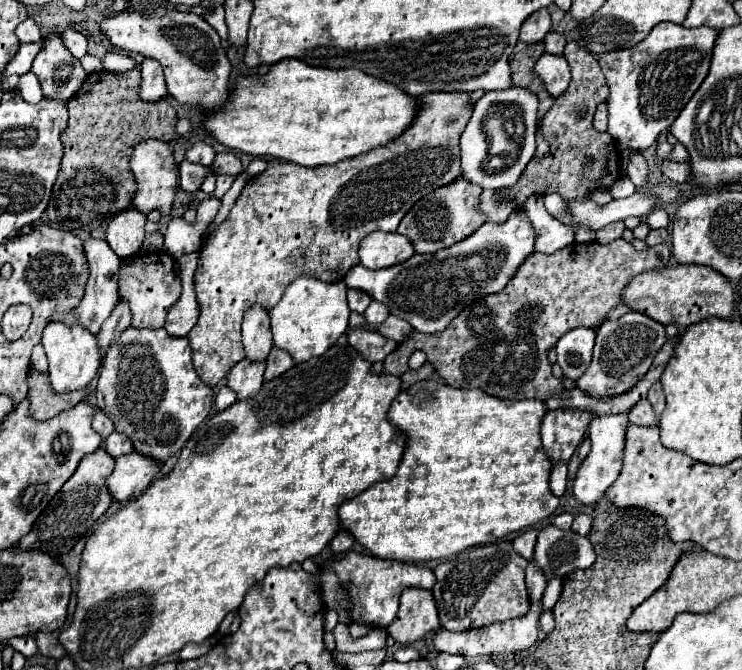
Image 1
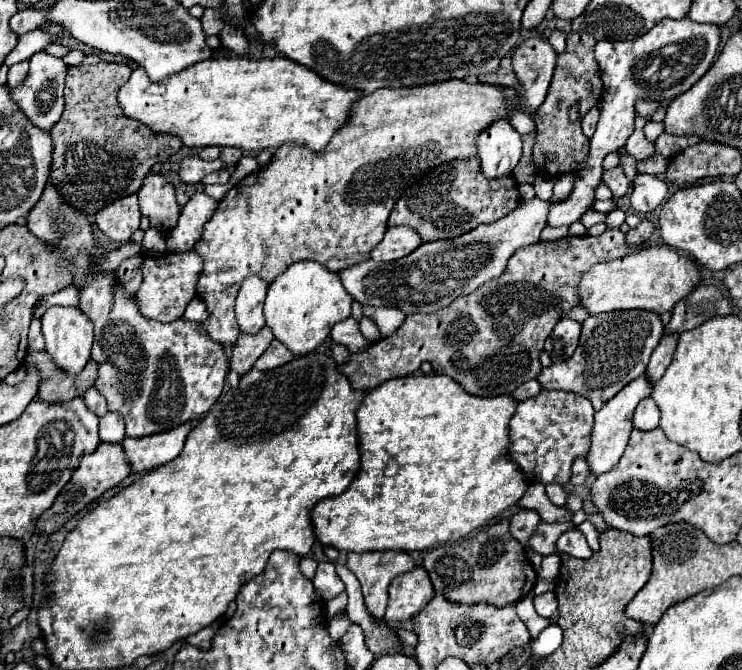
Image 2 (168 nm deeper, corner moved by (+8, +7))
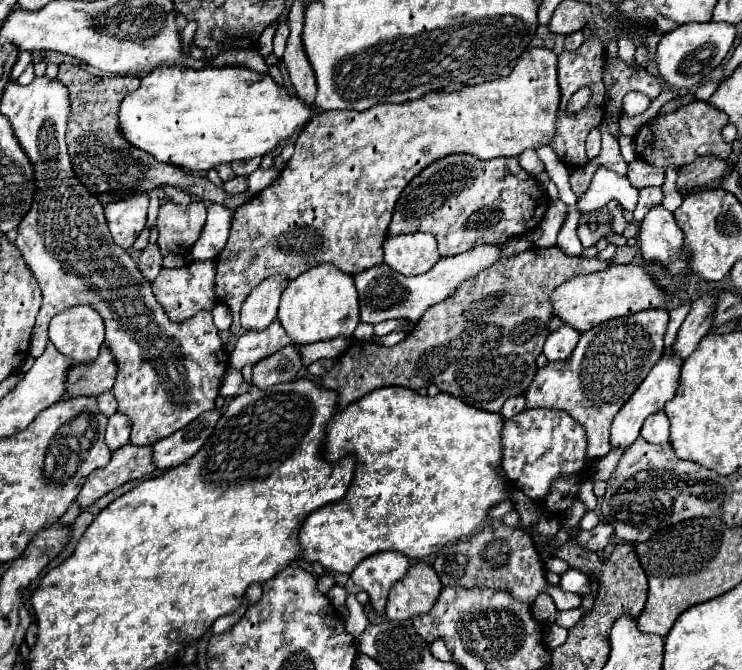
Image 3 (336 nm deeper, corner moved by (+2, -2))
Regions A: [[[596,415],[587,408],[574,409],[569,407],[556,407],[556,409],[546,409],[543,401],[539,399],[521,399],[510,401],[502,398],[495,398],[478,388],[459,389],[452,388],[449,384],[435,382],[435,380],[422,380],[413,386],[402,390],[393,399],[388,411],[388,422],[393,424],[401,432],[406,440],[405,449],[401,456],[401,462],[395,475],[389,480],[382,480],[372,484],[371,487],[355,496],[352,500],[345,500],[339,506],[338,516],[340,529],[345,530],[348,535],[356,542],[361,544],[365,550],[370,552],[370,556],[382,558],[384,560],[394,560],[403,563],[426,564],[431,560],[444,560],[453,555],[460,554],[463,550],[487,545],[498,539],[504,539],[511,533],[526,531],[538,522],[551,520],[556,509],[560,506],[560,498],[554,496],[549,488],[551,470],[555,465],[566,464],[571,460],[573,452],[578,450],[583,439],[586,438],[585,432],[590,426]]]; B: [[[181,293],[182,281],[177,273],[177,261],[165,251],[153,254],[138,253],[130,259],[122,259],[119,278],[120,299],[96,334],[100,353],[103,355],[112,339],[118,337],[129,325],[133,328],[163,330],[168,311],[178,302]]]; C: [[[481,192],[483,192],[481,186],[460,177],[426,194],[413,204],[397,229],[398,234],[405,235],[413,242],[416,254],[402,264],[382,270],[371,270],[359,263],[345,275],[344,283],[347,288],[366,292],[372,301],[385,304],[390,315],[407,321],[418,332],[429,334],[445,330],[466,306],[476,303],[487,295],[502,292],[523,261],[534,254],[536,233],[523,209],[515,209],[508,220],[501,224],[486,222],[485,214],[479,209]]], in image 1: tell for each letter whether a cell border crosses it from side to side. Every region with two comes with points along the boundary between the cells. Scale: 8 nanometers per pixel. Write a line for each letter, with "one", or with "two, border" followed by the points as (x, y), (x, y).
A: two, border (546, 409), (540, 417), (537, 435), (540, 438), (545, 458), (553, 467)
B: two, border (120, 299), (123, 298), (128, 304), (131, 312), (131, 324)
C: two, border (485, 223), (467, 237), (447, 247), (430, 253), (416, 253)

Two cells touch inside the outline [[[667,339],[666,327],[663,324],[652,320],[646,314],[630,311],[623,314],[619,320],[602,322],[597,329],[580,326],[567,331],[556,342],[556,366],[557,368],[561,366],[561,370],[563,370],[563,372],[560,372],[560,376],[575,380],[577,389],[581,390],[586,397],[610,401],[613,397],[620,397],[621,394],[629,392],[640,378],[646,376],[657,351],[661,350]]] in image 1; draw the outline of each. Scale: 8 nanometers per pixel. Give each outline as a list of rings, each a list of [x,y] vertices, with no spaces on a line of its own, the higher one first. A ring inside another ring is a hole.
[[[627,312],[619,320],[604,321],[596,329],[596,337],[589,368],[577,379],[577,389],[586,397],[610,401],[613,397],[629,392],[644,378],[657,351],[667,342],[666,327],[646,314]]]
[[[580,326],[572,328],[563,334],[562,338],[556,342],[557,363],[561,366],[560,376],[565,376],[571,380],[577,381],[589,368],[591,362],[596,329]]]

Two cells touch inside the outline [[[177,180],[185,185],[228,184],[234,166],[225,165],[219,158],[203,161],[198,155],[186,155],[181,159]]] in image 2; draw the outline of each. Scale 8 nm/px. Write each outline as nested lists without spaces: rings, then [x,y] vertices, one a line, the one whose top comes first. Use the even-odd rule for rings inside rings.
[[[186,155],[181,159],[178,169],[177,180],[185,185],[201,185],[202,179],[212,171],[225,169],[233,172],[234,166],[225,165],[219,158],[211,161],[203,161],[198,155]]]
[[[221,169],[218,171],[212,171],[205,178],[202,179],[201,185],[204,184],[228,184],[230,178],[230,171]]]

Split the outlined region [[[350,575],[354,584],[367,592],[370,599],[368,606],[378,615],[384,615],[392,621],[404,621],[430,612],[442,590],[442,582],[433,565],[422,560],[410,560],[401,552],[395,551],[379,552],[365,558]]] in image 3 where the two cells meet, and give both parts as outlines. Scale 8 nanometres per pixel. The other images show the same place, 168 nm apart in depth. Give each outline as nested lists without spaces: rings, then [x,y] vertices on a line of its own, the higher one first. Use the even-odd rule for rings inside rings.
[[[379,552],[359,562],[350,572],[350,579],[360,590],[367,592],[370,599],[368,606],[382,616],[391,587],[405,576],[410,563],[410,558],[401,552]]]
[[[411,560],[405,576],[391,587],[384,616],[392,621],[404,621],[430,612],[441,590],[442,582],[433,565]]]

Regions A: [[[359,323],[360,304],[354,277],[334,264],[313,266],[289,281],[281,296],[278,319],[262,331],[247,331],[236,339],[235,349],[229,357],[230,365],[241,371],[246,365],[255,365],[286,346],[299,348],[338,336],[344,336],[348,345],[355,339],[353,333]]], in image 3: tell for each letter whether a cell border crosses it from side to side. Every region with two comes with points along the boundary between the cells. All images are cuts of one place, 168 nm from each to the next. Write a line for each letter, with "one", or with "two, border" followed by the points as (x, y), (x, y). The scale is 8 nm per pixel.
A: two, border (279, 319), (283, 330), (294, 344)

